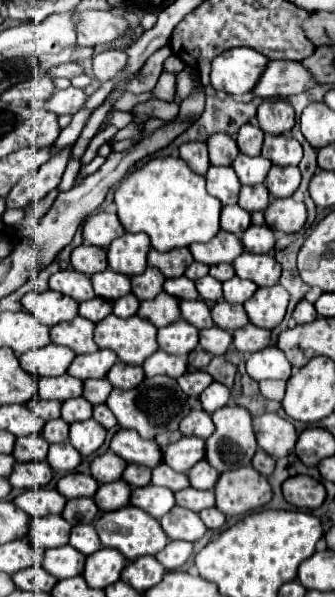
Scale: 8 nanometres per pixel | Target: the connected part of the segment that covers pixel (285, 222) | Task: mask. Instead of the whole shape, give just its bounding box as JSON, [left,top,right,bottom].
[264,199,306,233]

